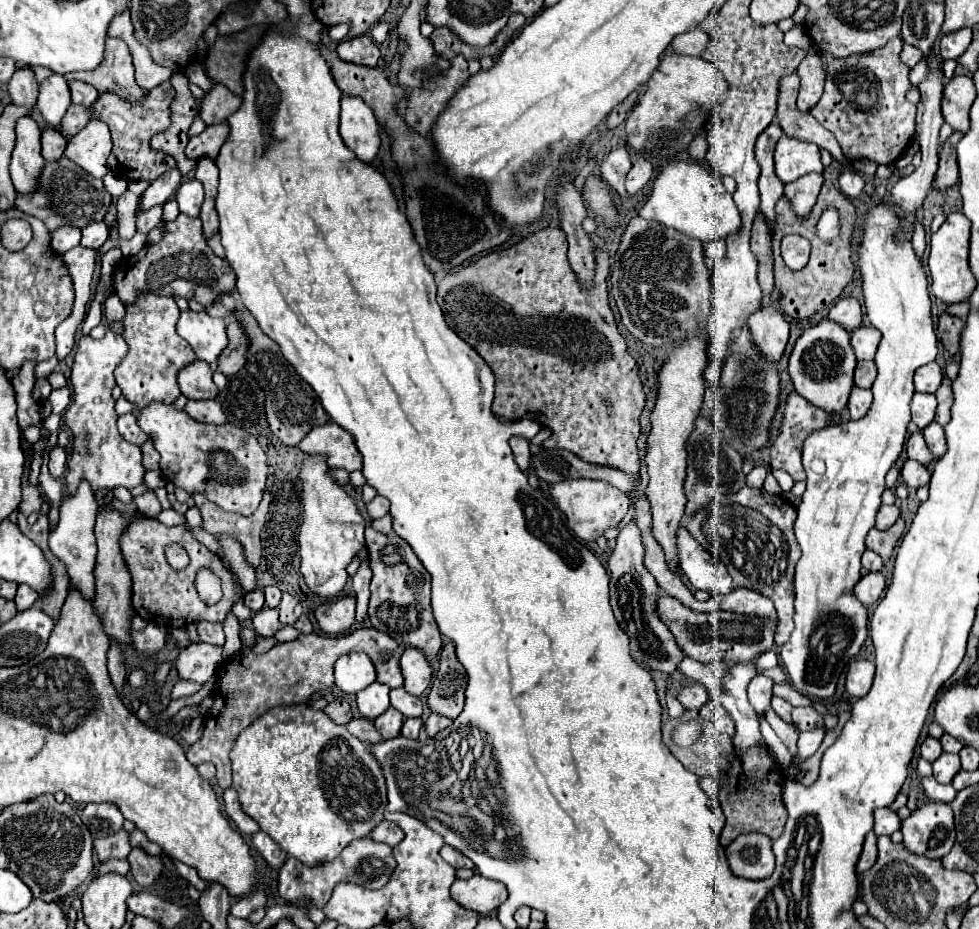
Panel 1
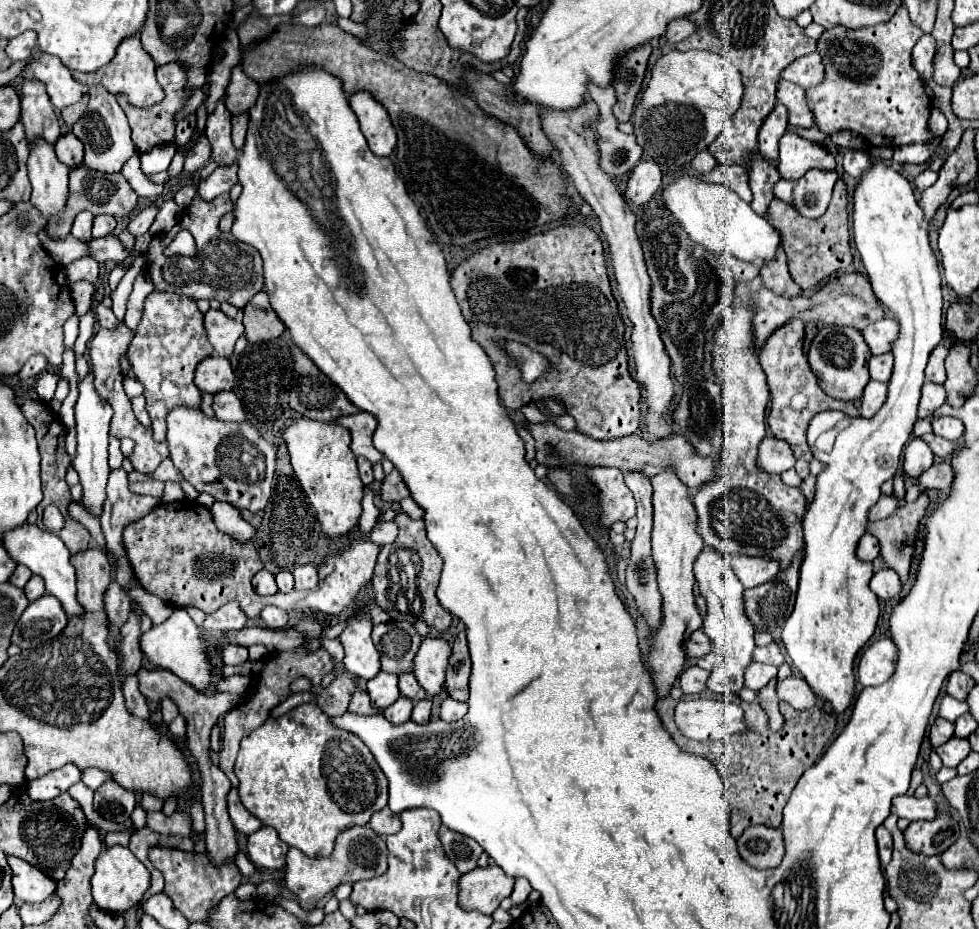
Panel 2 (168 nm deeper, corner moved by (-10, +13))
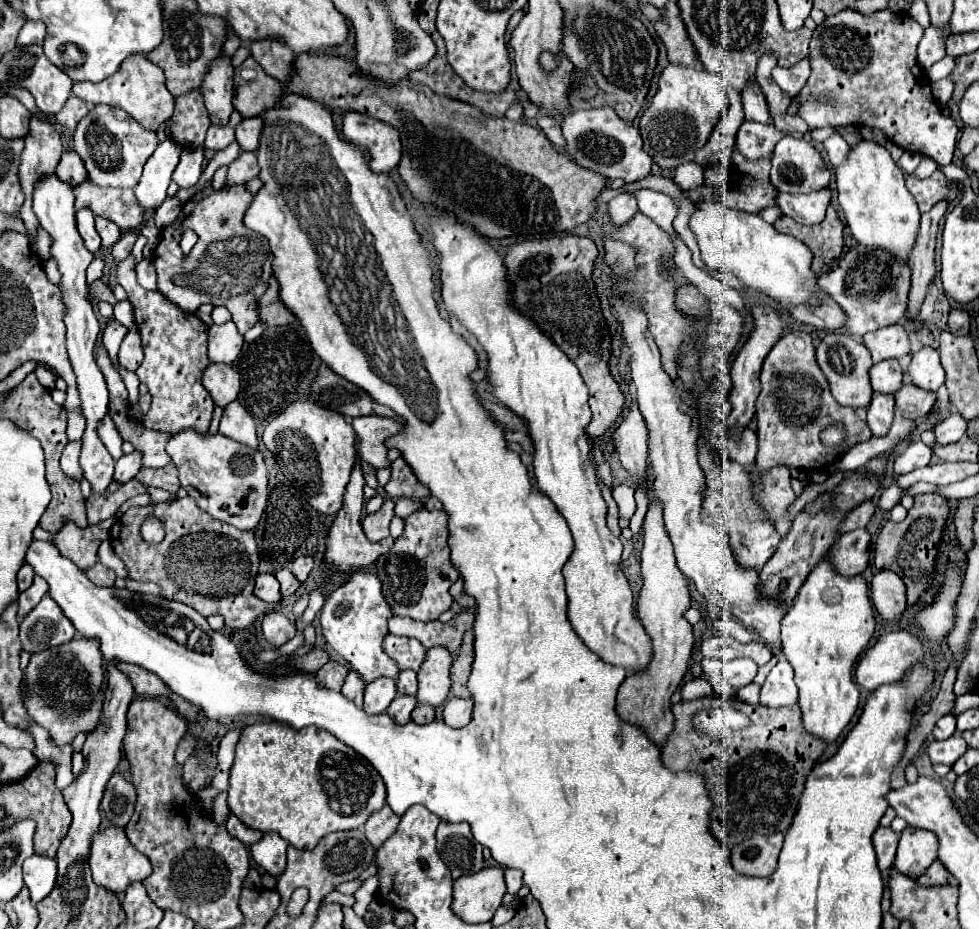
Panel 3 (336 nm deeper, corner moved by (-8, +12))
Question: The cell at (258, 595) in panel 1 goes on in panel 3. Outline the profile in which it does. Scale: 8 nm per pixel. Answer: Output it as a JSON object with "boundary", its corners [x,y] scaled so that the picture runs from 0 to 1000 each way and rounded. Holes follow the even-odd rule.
{"boundary":[[[263,619],[260,625],[260,640],[273,649],[285,647],[287,638],[285,638],[285,625],[279,619]]]}

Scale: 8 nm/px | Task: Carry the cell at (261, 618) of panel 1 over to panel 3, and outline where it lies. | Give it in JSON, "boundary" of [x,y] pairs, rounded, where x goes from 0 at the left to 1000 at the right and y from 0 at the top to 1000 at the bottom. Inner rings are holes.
{"boundary":[[[275,660],[269,666],[269,684],[279,696],[285,696],[301,686],[301,673],[289,660]]]}

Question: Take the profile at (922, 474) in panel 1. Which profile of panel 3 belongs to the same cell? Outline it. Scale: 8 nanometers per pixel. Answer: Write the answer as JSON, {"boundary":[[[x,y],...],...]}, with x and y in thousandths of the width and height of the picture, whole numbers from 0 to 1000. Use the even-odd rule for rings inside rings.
{"boundary":[[[933,475],[914,492],[914,509],[922,511],[933,505],[945,503],[949,494],[951,494],[951,483],[943,475]]]}

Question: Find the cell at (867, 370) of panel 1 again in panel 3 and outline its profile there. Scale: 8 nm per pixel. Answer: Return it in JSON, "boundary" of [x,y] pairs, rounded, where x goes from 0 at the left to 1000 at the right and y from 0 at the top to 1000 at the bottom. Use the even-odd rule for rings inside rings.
{"boundary":[[[916,386],[894,391],[888,404],[890,404],[892,421],[898,421],[898,423],[914,423],[922,414],[922,397],[918,395]]]}

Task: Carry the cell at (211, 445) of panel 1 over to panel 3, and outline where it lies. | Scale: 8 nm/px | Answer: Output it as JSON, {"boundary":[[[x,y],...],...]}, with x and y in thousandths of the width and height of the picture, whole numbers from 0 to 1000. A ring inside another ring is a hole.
{"boundary":[[[187,462],[175,468],[171,488],[183,507],[185,524],[216,557],[240,565],[242,569],[258,569],[273,546],[273,503],[265,483],[246,479],[226,466],[203,466]]]}

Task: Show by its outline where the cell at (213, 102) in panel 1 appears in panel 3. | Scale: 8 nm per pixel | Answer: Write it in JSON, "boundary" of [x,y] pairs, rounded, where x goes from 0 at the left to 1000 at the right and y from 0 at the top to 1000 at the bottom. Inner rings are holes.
{"boundary":[[[258,61],[248,66],[240,74],[240,107],[238,115],[248,126],[260,126],[267,124],[271,117],[281,115],[283,107],[289,102],[289,94],[283,85],[275,83]],[[246,74],[260,74],[263,83],[258,87],[252,87],[246,83]]]}

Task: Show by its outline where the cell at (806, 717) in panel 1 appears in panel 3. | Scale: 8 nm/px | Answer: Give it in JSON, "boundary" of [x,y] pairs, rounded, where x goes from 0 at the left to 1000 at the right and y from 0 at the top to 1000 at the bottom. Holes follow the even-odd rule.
{"boundary":[[[796,705],[796,714],[788,720],[783,733],[777,740],[777,759],[781,761],[802,761],[814,759],[816,742],[810,731],[810,720],[800,705]]]}

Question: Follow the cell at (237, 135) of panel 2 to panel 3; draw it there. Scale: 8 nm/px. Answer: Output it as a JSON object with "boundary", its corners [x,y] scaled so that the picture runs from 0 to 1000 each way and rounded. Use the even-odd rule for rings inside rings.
{"boundary":[[[265,124],[252,126],[242,135],[240,152],[246,156],[248,163],[260,163],[263,152],[265,152],[265,143],[267,143],[267,126]]]}

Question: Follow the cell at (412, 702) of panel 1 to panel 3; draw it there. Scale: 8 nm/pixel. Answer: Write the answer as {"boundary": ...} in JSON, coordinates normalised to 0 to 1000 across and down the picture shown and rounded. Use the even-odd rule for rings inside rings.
{"boundary":[[[410,722],[406,733],[406,746],[410,748],[426,748],[426,724],[424,722]]]}

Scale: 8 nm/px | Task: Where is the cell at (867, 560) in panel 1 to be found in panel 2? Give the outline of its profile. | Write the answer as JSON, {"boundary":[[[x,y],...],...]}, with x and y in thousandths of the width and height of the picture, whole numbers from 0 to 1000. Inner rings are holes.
{"boundary":[[[884,575],[875,586],[875,601],[884,603],[884,605],[892,605],[896,601],[896,596],[898,596],[896,579],[890,575]]]}

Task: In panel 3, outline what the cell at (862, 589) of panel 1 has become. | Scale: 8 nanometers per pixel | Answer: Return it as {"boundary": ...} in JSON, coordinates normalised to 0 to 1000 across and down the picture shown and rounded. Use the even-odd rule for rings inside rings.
{"boundary":[[[898,615],[890,625],[890,647],[902,666],[914,666],[924,656],[924,630],[912,615]]]}

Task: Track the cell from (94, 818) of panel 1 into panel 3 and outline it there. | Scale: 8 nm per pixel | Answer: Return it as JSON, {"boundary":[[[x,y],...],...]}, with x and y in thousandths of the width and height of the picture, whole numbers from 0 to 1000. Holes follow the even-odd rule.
{"boundary":[[[117,832],[107,847],[103,860],[103,875],[113,884],[113,888],[126,892],[136,877],[136,864],[138,864],[138,847]]]}

